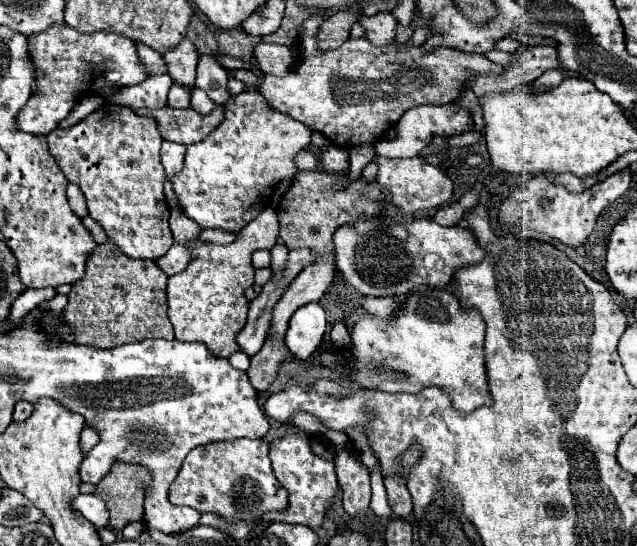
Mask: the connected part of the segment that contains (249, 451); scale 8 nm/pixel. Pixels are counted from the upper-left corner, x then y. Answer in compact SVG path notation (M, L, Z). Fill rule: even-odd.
M236 440L236 442L212 442L198 446L184 460L176 482L170 486L170 502L174 506L190 506L204 512L220 514L228 522L248 520L254 522L262 514L288 508L288 492L276 480L268 458L268 444L264 440Z

